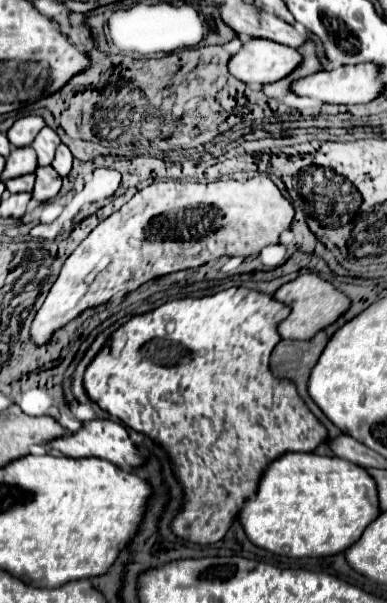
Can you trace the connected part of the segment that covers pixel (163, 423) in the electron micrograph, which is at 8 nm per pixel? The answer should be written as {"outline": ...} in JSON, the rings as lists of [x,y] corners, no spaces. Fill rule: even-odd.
{"outline":[[[231,286],[227,290],[221,290],[217,294],[203,296],[203,298],[193,298],[193,296],[175,298],[175,300],[161,304],[159,308],[155,308],[151,312],[137,314],[129,322],[125,322],[119,330],[115,330],[109,336],[103,350],[99,350],[97,356],[85,368],[83,388],[89,396],[89,400],[95,402],[101,410],[109,412],[113,418],[121,420],[125,426],[129,426],[135,432],[141,432],[147,438],[151,438],[153,442],[161,444],[161,448],[167,452],[167,460],[173,468],[173,474],[175,474],[177,482],[183,486],[183,506],[177,512],[177,516],[173,518],[171,530],[175,536],[183,538],[183,540],[191,540],[195,544],[213,544],[213,542],[221,540],[225,536],[225,532],[229,530],[233,518],[241,510],[243,502],[253,496],[253,490],[257,488],[257,480],[269,462],[273,462],[275,458],[279,458],[285,452],[311,452],[317,444],[321,444],[327,438],[325,428],[315,420],[315,416],[307,410],[303,400],[297,396],[293,382],[277,380],[269,372],[269,354],[271,354],[273,346],[281,340],[277,334],[277,324],[287,314],[289,314],[289,306],[277,302],[269,294],[263,294],[263,292],[251,290],[251,288],[243,288],[243,286]]]}

